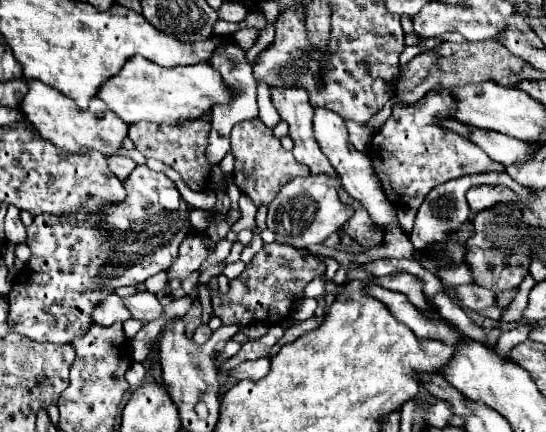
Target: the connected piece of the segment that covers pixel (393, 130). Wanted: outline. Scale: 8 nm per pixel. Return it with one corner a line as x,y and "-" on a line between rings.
428,92
418,104
394,106
392,116
374,134
370,144
370,158
374,170
384,186
384,192
392,204
420,208
428,192
452,178
504,170
502,164
490,160
482,148
468,138
462,138
438,122
454,112
454,100
446,92

